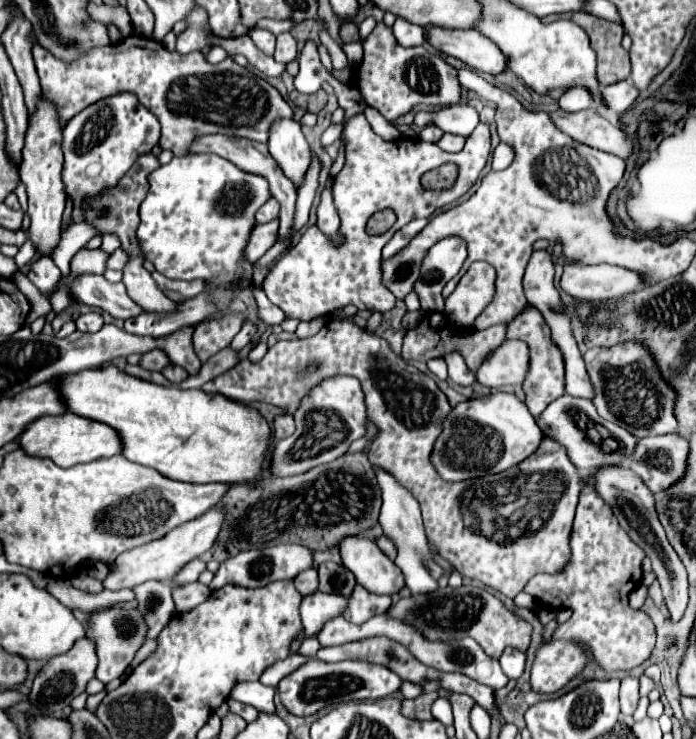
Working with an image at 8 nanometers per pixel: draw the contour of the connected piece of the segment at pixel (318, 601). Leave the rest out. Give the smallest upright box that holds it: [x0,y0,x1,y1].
[301,591,347,637]

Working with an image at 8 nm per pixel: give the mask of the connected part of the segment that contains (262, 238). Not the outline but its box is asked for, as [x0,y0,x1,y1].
[245,221,279,263]

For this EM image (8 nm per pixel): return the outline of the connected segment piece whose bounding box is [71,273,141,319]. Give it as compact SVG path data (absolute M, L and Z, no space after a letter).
M93 273L77 275L71 283L71 295L75 295L75 299L85 305L93 305L107 311L115 319L129 319L141 313L141 307L137 307L129 299L125 285L109 283L103 275Z

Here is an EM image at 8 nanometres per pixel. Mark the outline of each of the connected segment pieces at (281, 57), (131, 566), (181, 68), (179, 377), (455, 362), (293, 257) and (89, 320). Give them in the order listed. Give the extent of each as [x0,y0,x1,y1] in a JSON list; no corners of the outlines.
[[273,33,297,63],[103,507,225,591],[33,35,293,157],[163,365,187,385],[445,353,475,387],[263,113,491,321],[77,311,103,333]]

